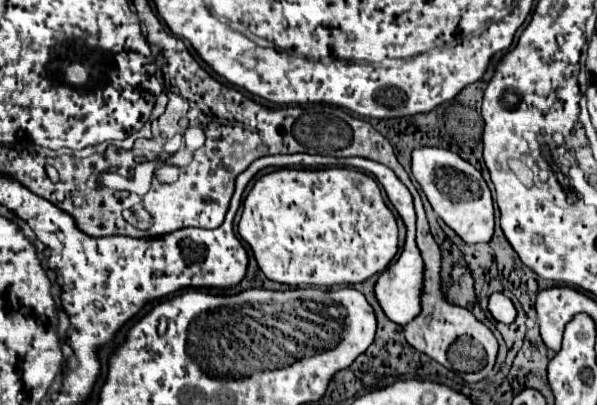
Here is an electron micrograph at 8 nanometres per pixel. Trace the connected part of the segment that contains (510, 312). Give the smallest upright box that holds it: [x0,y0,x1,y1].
[488,293,518,325]

